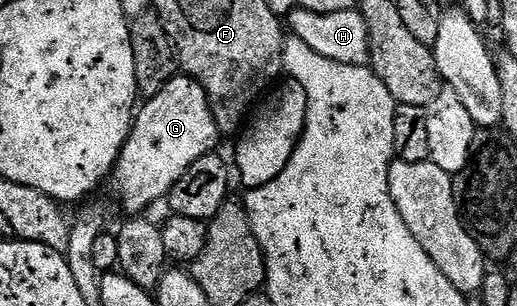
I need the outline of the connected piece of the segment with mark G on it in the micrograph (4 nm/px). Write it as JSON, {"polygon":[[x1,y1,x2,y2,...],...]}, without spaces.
{"polygon":[[174,76,159,94,148,97,144,103,136,113,133,128,111,173,111,184,113,180,113,188,119,192,121,204,129,214,144,213,141,211,156,200,164,201,189,167,216,149,213,147,219,139,207,94,190,76]]}

